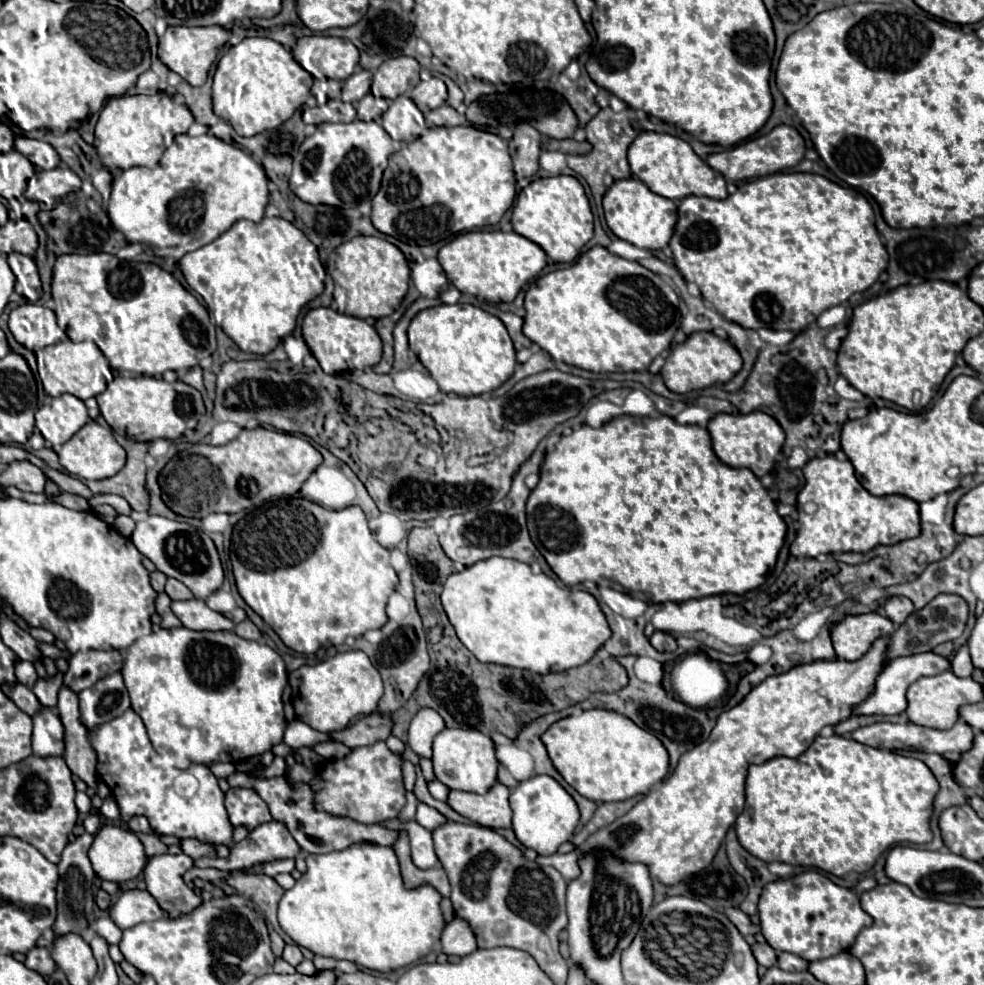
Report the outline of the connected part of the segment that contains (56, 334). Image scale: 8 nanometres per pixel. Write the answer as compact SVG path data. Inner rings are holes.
M20 305L10 313L8 327L14 339L30 351L54 345L66 339L66 333L58 327L52 309L42 305Z

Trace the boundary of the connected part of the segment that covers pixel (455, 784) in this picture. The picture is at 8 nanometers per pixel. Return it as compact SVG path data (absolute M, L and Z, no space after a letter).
M444 729L438 733L434 739L432 763L436 779L450 789L484 795L498 783L498 759L494 741L476 729Z

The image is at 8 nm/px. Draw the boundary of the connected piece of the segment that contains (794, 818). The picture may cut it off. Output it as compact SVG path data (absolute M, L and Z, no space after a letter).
M818 735L814 739L814 743L800 755L800 757L774 757L762 765L752 765L748 769L748 779L746 779L746 805L744 811L740 813L738 821L736 821L736 835L740 845L754 857L772 863L772 861L782 861L782 863L790 863L790 865L802 865L802 867L814 867L814 869L822 869L826 873L832 873L836 877L844 877L850 871L858 871L858 873L866 873L868 869L874 867L874 863L878 861L878 857L882 853L886 853L888 849L892 849L894 845L900 843L930 843L932 841L932 831L930 831L930 817L932 817L932 805L934 805L934 797L940 791L940 785L934 777L934 773L930 771L930 767L926 763L922 763L920 759L914 757L904 757L900 753L894 751L886 751L886 749L874 749L862 743L856 743L852 739L846 739L842 735Z

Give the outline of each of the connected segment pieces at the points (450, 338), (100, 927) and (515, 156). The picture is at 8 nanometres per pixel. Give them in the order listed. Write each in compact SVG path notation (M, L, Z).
M438 305L420 311L408 327L410 347L444 393L482 395L506 383L516 367L516 351L506 325L474 305Z
M100 917L96 921L92 921L88 925L88 929L96 935L100 935L102 939L106 939L108 945L114 945L114 943L120 943L120 937L122 937L122 931L110 921L110 917Z
M519 123L510 139L510 157L514 161L514 171L524 177L538 173L540 155L540 133L529 123Z

